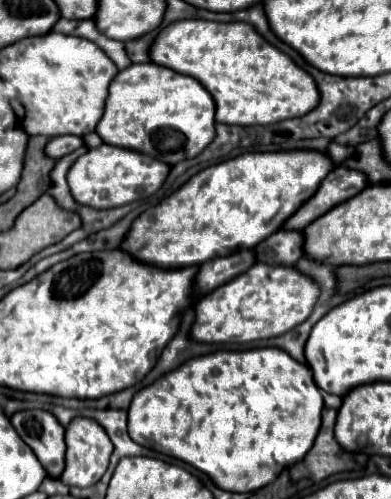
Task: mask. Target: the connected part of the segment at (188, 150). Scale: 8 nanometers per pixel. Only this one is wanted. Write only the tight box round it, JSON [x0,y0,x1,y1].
[97,63,215,165]

